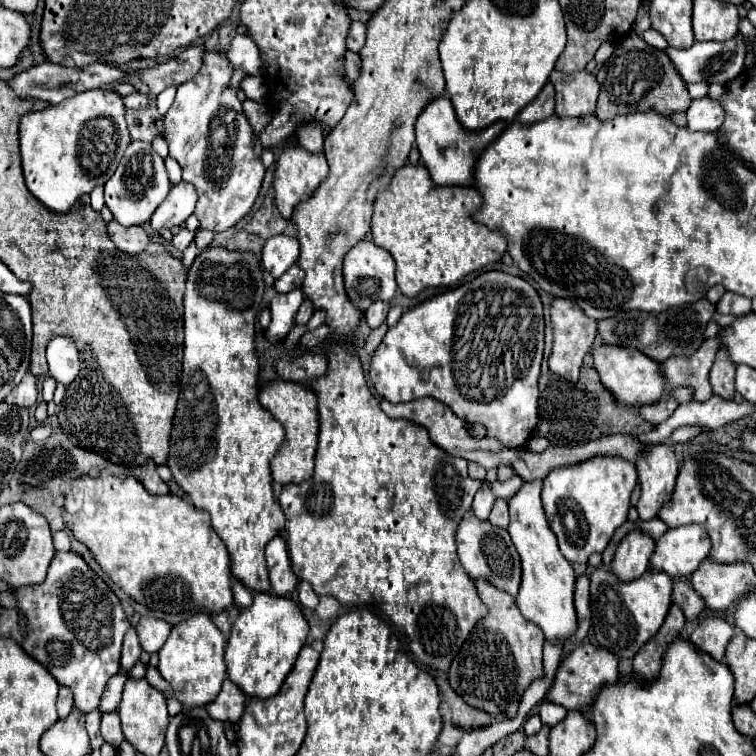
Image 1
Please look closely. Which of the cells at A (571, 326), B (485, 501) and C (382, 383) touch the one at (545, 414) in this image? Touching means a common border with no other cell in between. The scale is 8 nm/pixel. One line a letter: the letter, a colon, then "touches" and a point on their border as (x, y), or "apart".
A: touches (568, 379)
B: apart
C: touches (537, 404)

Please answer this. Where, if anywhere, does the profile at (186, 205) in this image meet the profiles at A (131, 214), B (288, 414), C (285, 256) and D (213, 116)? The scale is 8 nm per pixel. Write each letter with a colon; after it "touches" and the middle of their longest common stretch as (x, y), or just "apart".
A: touches (160, 203)
B: apart
C: apart
D: touches (196, 193)

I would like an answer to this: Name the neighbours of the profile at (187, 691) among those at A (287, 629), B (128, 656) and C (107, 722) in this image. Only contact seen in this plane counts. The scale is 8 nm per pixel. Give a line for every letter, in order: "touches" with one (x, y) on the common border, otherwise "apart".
A: touches (224, 657)
B: apart
C: apart

